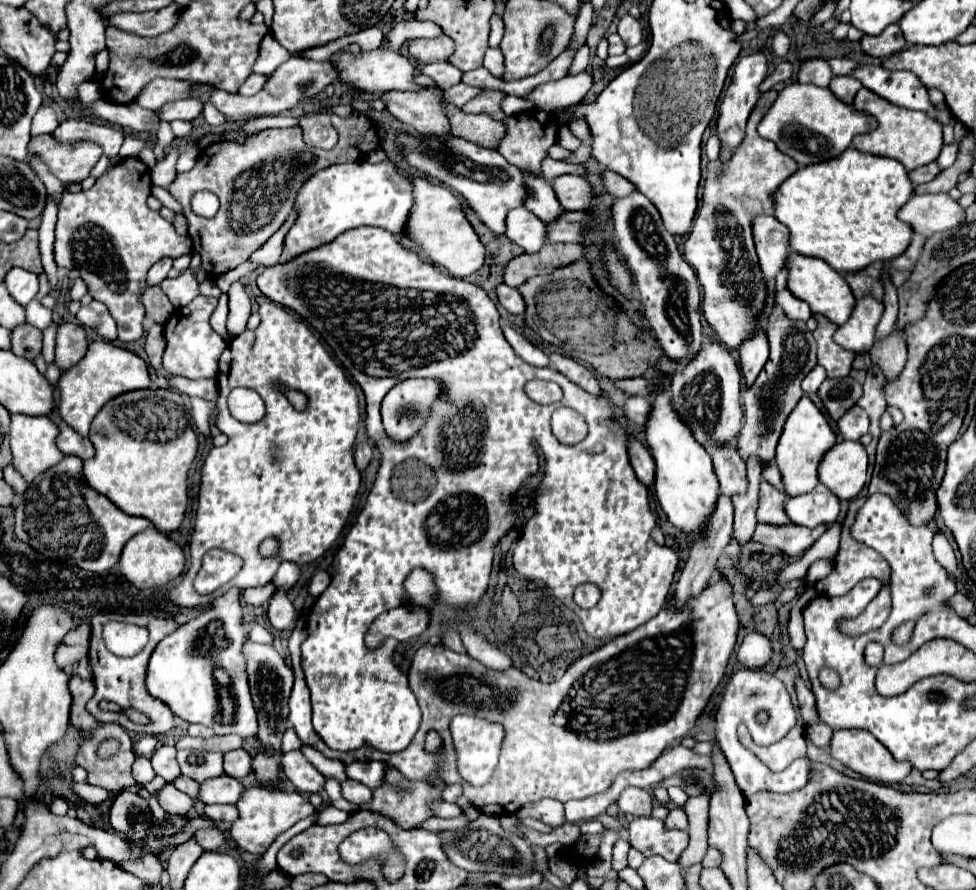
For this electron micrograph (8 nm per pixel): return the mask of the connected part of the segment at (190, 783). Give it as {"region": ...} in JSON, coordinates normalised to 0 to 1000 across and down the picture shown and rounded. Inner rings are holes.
{"region":[[[191,871],[180,873],[180,875],[176,878],[176,882],[178,882],[180,887],[184,887],[184,889],[193,891],[193,893],[195,893],[195,896],[199,896],[199,898],[201,898],[201,893],[203,893],[203,880],[201,880],[199,875],[191,873]]]}

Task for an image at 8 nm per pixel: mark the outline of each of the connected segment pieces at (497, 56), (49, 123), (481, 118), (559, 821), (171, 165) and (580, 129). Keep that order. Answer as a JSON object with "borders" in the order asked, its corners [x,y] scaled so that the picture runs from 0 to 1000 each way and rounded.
{"borders":[[[[500,55],[498,64],[496,64],[496,75],[506,82],[506,84],[514,84],[516,82],[516,64],[512,55]]],[[[43,118],[37,127],[39,131],[33,138],[33,152],[41,152],[41,149],[53,149],[59,143],[57,129],[49,118]]],[[[465,118],[457,120],[457,129],[461,134],[463,152],[490,161],[494,165],[506,167],[510,163],[510,156],[516,152],[516,143],[500,129],[477,129]]],[[[555,898],[549,902],[540,903],[529,912],[529,917],[533,922],[540,919],[553,920],[566,930],[580,925],[578,904],[570,898]]],[[[176,166],[173,169],[168,181],[160,183],[158,190],[156,190],[156,206],[170,212],[174,210],[172,206],[180,201],[180,179],[183,176],[183,170],[181,166]]],[[[598,134],[587,136],[583,139],[585,148],[595,158],[607,154],[602,139]]]]}

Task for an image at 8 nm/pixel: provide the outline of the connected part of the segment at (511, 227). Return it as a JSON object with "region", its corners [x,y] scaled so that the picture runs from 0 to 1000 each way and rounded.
{"region":[[[539,233],[523,235],[518,242],[518,266],[533,275],[539,284],[549,284],[557,271],[557,248],[553,248],[547,239],[539,237]]]}

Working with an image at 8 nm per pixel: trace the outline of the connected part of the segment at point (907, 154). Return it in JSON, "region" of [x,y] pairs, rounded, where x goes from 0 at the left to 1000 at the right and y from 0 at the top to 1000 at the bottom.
{"region":[[[883,98],[879,102],[879,107],[875,109],[875,120],[879,125],[883,125],[883,127],[893,129],[900,136],[900,143],[895,147],[875,154],[873,163],[879,170],[893,172],[893,174],[914,176],[914,179],[922,181],[930,192],[959,181],[959,176],[961,176],[961,172],[965,167],[965,143],[963,143],[963,138],[959,138],[957,134],[953,134],[949,127],[920,120],[920,118],[904,111],[902,107],[893,104],[887,98]]]}

